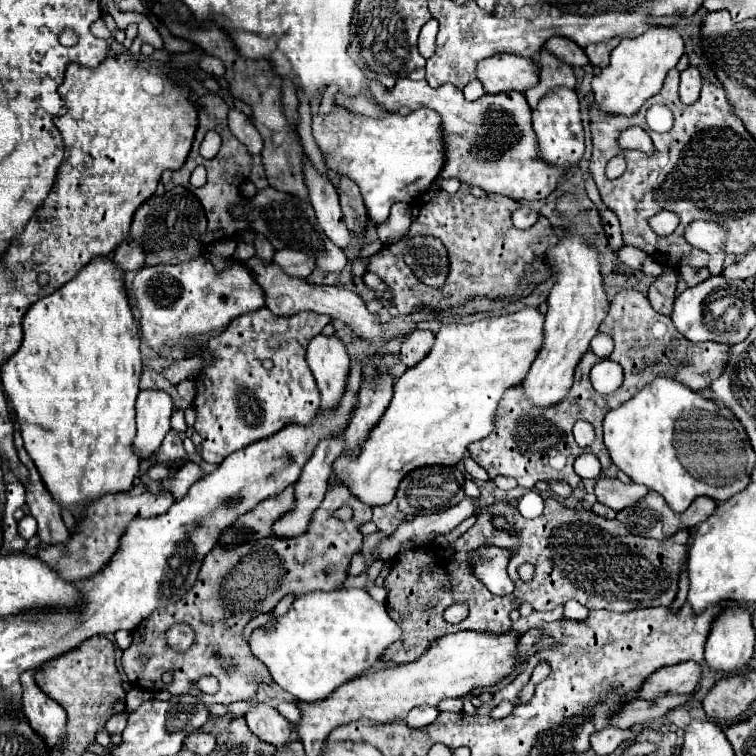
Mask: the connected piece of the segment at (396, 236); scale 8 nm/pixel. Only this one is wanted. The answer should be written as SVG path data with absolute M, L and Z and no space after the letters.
M404 202L394 204L392 210L390 210L388 220L376 226L378 238L382 240L382 244L392 244L392 242L400 240L408 232L410 222L412 222L410 220L410 206L404 204Z

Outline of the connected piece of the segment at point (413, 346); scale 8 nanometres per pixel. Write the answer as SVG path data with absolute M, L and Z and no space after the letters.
M414 330L406 342L402 342L402 352L400 360L406 368L416 366L432 348L434 344L434 334L430 330Z

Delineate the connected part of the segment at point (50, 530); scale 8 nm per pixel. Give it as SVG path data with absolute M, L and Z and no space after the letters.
M20 430L14 432L14 444L18 450L20 462L28 468L26 478L22 484L26 486L26 504L30 508L30 514L38 520L38 536L40 536L40 546L44 544L64 544L70 540L70 532L62 522L60 516L60 506L54 502L50 492L46 490L34 462L26 454L22 446L22 436Z

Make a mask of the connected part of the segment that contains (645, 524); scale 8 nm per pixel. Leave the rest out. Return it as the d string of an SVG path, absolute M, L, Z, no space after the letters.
M648 492L648 494L646 494L644 498L640 498L636 504L632 504L632 506L620 510L618 516L616 516L616 520L622 522L622 524L624 524L632 534L636 534L636 536L654 538L654 540L666 540L666 538L670 538L672 534L676 534L678 530L692 530L692 528L696 528L696 526L702 524L714 510L716 510L716 502L714 502L712 498L708 498L708 496L698 496L698 498L692 502L692 506L688 506L686 512L678 514L678 512L674 512L674 510L666 504L666 500L664 500L658 492Z

